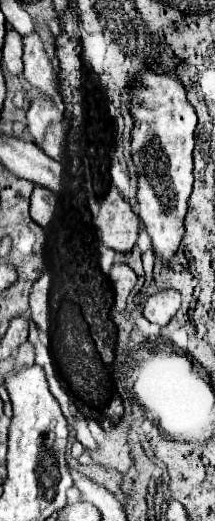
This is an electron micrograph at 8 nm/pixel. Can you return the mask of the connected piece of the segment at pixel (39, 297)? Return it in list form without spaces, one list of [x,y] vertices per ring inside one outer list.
[[[48,268],[42,272],[42,276],[34,282],[30,292],[30,316],[36,322],[36,326],[46,332],[48,330],[48,294],[50,294],[52,278]]]

